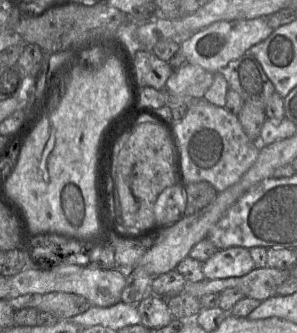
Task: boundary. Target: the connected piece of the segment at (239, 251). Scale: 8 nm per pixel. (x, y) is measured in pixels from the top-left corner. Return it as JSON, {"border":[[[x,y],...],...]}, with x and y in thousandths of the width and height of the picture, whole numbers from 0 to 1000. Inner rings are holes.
{"border":[[[785,739],[731,751],[700,781],[684,787],[690,838],[724,841],[771,832],[808,832],[859,808],[838,751]]]}

